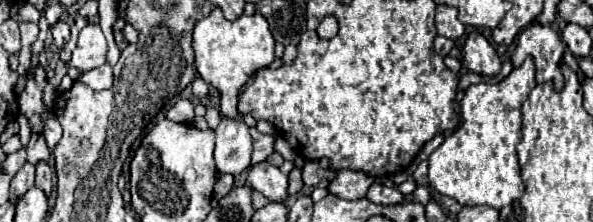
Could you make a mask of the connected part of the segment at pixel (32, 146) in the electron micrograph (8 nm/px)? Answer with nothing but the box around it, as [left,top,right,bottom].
[27,134,49,164]

